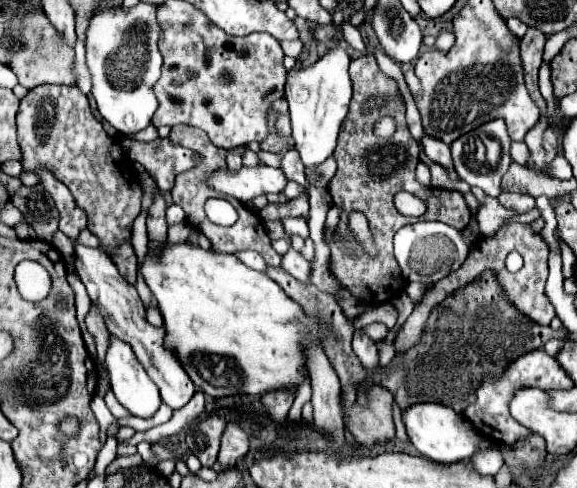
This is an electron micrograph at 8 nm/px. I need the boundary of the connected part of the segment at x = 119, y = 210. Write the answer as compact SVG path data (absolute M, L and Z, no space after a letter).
M41 84L21 100L21 108L17 114L17 128L19 128L19 144L23 148L23 170L35 170L37 166L55 174L73 194L75 204L85 210L89 218L89 230L101 240L103 248L115 248L123 240L131 238L133 220L141 212L143 188L139 184L137 174L131 168L129 158L125 158L119 142L113 138L111 150L111 136L105 132L103 124L97 122L91 114L87 96L77 86L63 86L63 84Z

